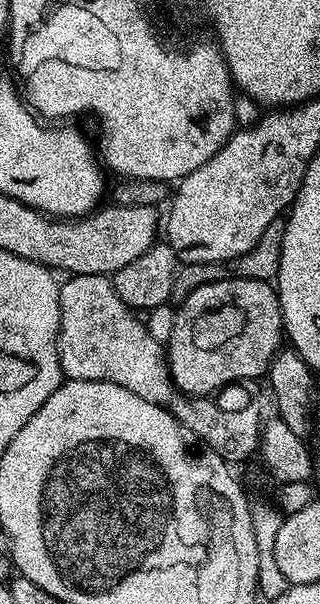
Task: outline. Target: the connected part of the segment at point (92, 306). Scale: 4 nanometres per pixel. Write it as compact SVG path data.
M72 275L62 281L59 290L59 360L61 370L67 380L100 380L121 386L145 402L153 402L167 409L180 424L185 425L193 435L202 440L207 447L218 452L232 465L253 457L259 451L259 433L261 415L255 408L218 408L211 398L185 396L171 381L171 372L167 369L167 357L162 343L159 344L147 333L147 328L138 320L136 313L127 307L115 293L115 285L106 276Z

